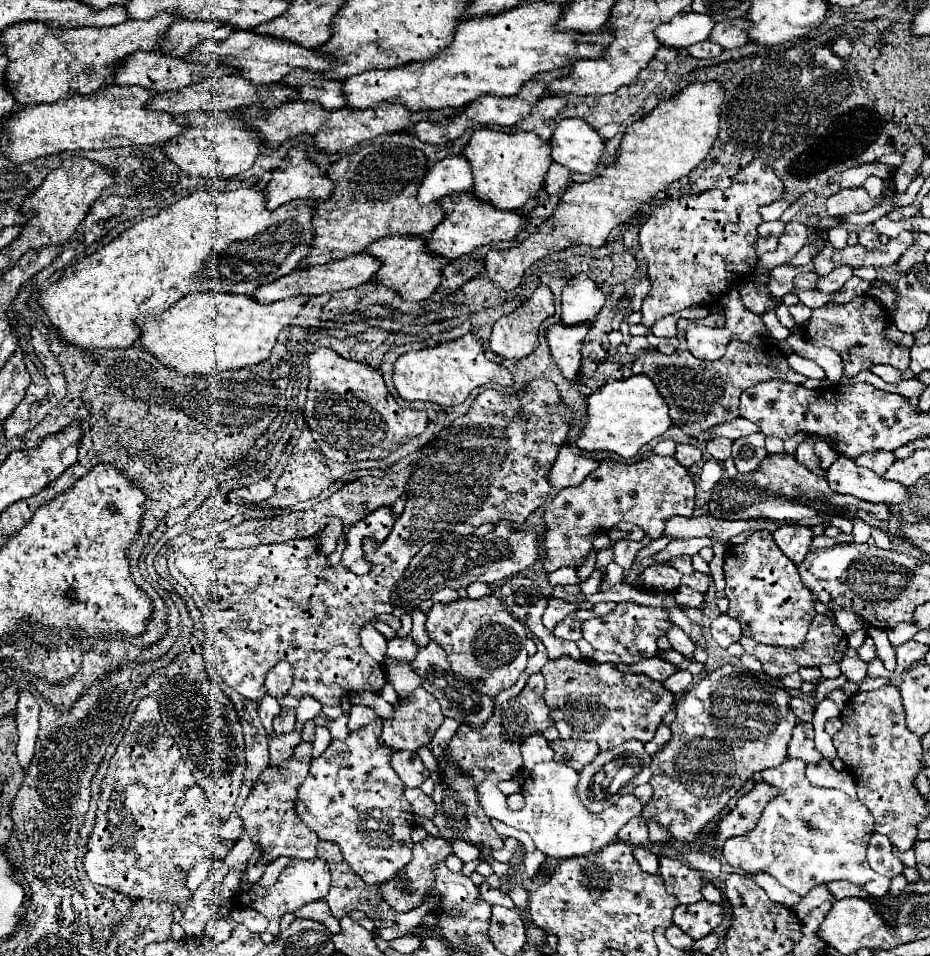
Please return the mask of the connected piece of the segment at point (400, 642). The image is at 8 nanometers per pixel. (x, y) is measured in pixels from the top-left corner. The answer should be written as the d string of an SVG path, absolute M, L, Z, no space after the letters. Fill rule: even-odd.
M394 636L392 640L388 640L388 652L392 658L400 658L404 656L404 660L412 660L418 654L420 648L414 648L414 640L410 640L408 636Z

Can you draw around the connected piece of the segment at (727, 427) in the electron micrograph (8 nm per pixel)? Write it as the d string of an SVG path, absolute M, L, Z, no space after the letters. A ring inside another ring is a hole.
M732 420L726 424L720 424L718 428L710 430L712 438L730 438L730 440L738 440L744 436L750 436L754 432L758 432L760 428L756 424L750 424L748 420Z

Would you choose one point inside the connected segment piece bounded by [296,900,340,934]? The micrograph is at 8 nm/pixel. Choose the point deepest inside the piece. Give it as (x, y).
(319, 911)

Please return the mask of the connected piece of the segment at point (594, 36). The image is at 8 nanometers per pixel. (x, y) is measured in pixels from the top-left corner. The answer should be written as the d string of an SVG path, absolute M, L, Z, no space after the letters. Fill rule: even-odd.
M520 4L494 16L462 20L450 46L424 62L408 62L394 68L366 70L344 80L350 108L370 108L382 100L404 104L418 112L422 108L460 108L480 96L516 96L522 84L544 70L564 68L580 58L598 58L614 40L610 28L598 32L558 32L558 20L568 4Z

